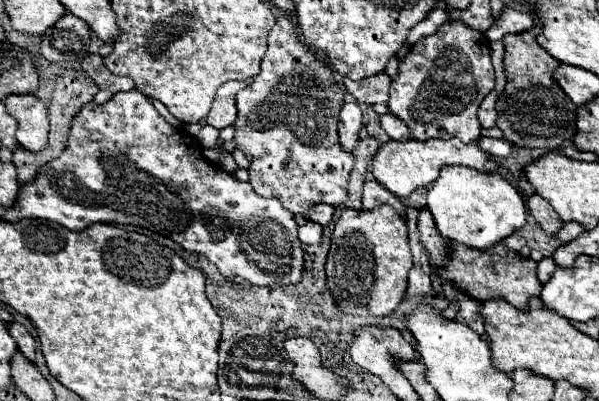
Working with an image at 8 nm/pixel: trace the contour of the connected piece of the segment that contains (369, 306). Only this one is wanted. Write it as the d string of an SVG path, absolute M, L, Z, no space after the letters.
M389 205L377 209L345 209L335 223L327 255L327 287L341 313L359 317L391 315L407 291L407 273L413 267L405 219Z

